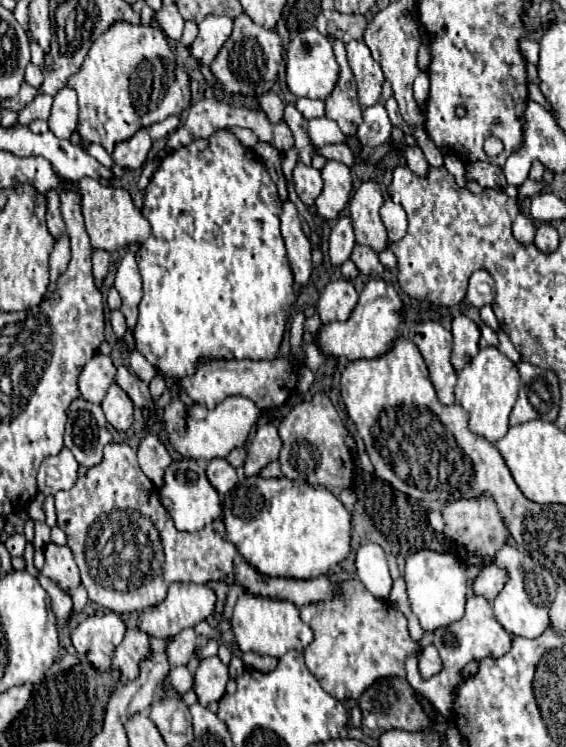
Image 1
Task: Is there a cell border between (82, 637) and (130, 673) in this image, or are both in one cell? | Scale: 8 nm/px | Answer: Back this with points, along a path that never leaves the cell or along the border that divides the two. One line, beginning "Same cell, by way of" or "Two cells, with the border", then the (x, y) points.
Two cells, with the border (112, 669), (112, 657), (113, 652), (115, 651), (115, 646), (118, 646), (121, 643), (121, 640), (123, 640), (124, 631), (126, 630), (126, 628)

